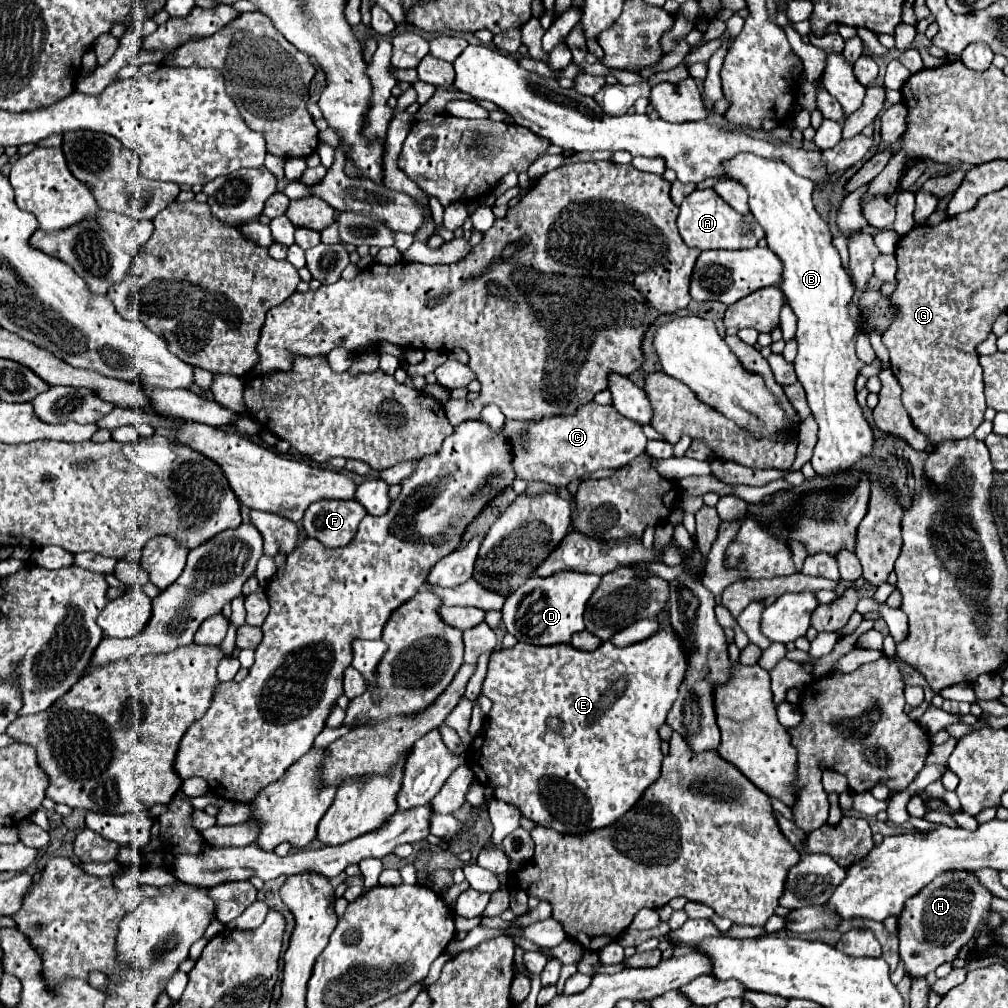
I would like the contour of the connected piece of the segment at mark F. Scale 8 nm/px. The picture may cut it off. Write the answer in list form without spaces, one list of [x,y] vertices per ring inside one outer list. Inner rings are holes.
[[[321,499],[311,503],[303,515],[303,529],[309,537],[319,539],[325,547],[335,549],[347,545],[361,519],[367,513],[357,501],[339,501],[339,499]]]

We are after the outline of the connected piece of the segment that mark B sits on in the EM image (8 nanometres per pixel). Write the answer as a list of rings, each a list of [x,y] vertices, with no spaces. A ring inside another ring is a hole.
[[[751,153],[731,159],[727,173],[747,187],[749,209],[765,229],[769,249],[783,261],[783,281],[779,287],[797,315],[795,341],[799,351],[793,365],[819,425],[819,441],[813,449],[811,465],[823,477],[837,471],[847,473],[859,459],[873,453],[873,429],[855,397],[855,379],[863,367],[863,361],[855,355],[857,327],[847,309],[855,297],[855,287],[841,267],[839,253],[831,243],[829,225],[813,209],[813,183],[809,179],[795,175],[785,163]]]

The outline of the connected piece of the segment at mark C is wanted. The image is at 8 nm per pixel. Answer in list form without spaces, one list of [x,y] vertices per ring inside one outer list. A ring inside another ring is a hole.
[[[595,401],[579,407],[579,411],[571,417],[547,417],[541,423],[527,423],[527,421],[505,421],[503,429],[513,443],[513,467],[515,473],[525,481],[545,481],[553,487],[565,487],[569,481],[575,481],[587,473],[599,469],[619,469],[627,465],[631,459],[645,451],[647,437],[639,423],[619,415],[613,405],[601,407]]]

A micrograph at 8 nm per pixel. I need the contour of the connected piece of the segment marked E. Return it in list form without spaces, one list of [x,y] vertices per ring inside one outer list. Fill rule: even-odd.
[[[661,627],[651,639],[645,639],[643,643],[635,643],[629,647],[617,647],[611,641],[601,643],[595,651],[579,651],[571,645],[551,645],[551,647],[539,647],[539,645],[527,645],[517,643],[511,649],[493,651],[487,667],[487,675],[483,681],[483,695],[493,701],[491,711],[485,715],[485,725],[479,731],[479,735],[473,739],[469,751],[467,751],[467,765],[475,773],[475,779],[487,787],[493,787],[493,797],[501,799],[513,807],[519,809],[519,813],[531,821],[535,821],[541,827],[551,827],[559,833],[579,835],[589,829],[599,829],[607,823],[615,823],[619,815],[625,815],[639,795],[659,777],[659,767],[663,761],[661,753],[661,737],[657,729],[667,719],[667,709],[671,709],[671,703],[675,701],[675,695],[679,693],[679,683],[683,681],[683,671],[687,669],[687,663],[683,663],[683,651],[679,651],[679,639],[675,639],[675,633],[671,627]]]

